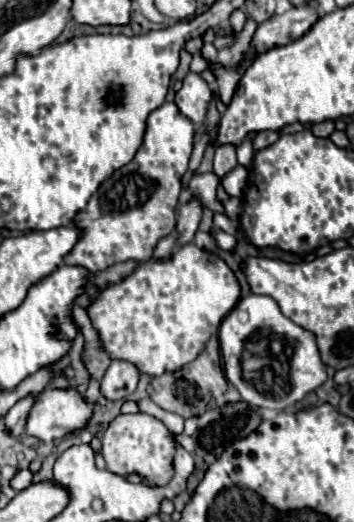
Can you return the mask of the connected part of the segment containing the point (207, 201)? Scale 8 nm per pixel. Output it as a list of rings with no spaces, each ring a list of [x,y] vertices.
[[[206,172],[206,174],[196,174],[192,180],[190,180],[190,186],[188,190],[184,190],[180,194],[180,204],[186,202],[186,198],[192,198],[194,194],[200,196],[202,204],[210,210],[216,210],[220,206],[220,202],[216,200],[216,188],[220,184],[220,178],[214,174],[214,172]]]

